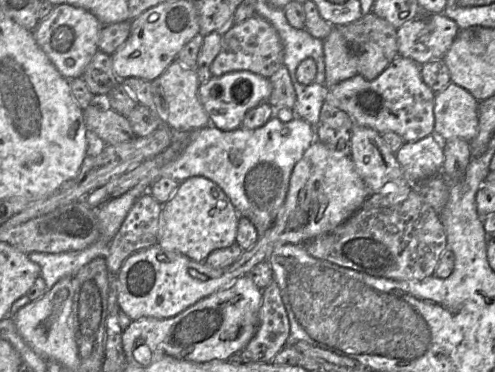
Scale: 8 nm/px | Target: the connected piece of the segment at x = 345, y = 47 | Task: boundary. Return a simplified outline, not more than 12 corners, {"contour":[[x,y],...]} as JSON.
{"contour":[[337,26],[323,40],[327,88],[358,74]]}

